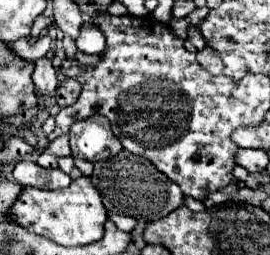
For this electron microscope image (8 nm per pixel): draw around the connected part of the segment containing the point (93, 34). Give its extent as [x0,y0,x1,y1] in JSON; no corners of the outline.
[75,23,105,55]

